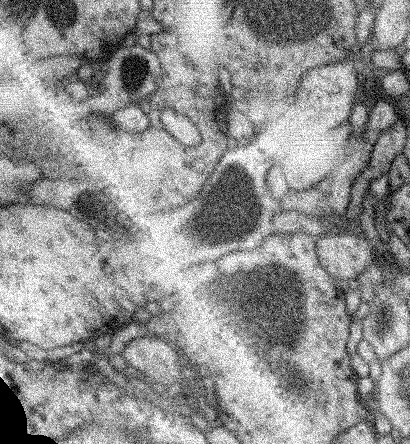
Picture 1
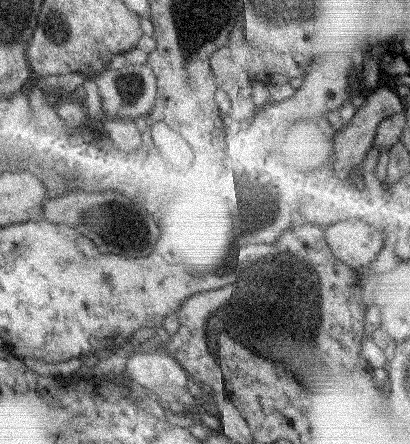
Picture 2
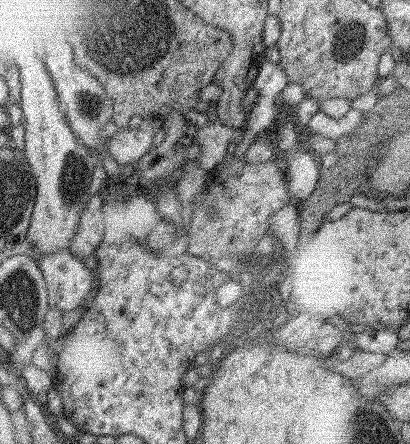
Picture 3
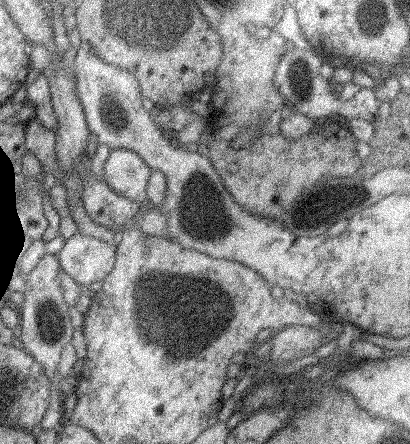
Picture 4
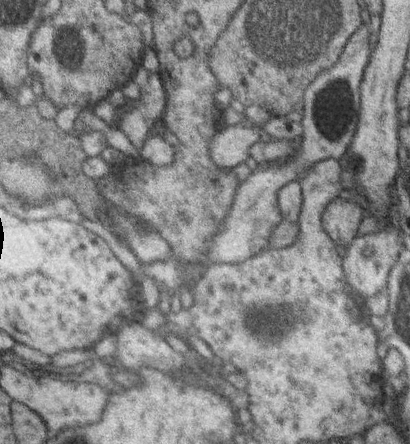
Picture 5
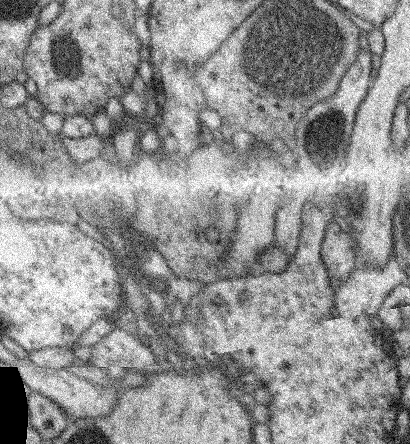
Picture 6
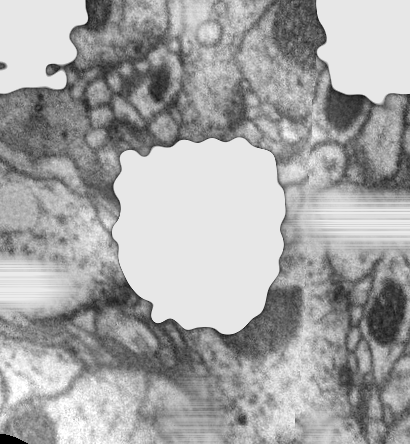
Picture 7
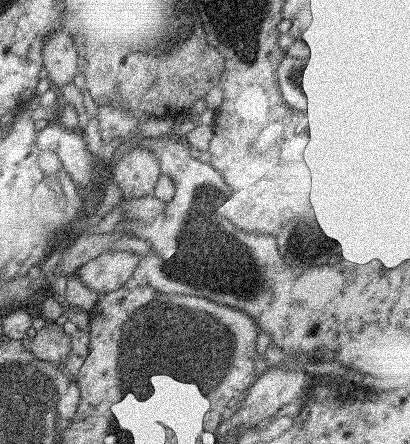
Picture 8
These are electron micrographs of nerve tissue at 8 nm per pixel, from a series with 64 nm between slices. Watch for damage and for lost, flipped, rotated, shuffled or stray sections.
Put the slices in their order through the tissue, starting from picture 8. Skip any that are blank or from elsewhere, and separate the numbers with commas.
8, 2, 1, 4, 7, 5, 6, 3

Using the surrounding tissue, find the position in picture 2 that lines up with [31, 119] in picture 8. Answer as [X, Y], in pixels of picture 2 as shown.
[409, 83]

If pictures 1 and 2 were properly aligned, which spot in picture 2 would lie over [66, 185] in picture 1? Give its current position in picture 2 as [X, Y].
[67, 200]

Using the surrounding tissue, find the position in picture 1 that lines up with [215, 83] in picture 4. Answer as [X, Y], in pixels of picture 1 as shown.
[217, 81]

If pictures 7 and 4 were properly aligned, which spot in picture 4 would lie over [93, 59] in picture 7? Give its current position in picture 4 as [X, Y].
[370, 71]

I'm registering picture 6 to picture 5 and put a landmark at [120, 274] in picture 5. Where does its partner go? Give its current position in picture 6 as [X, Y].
[113, 280]

